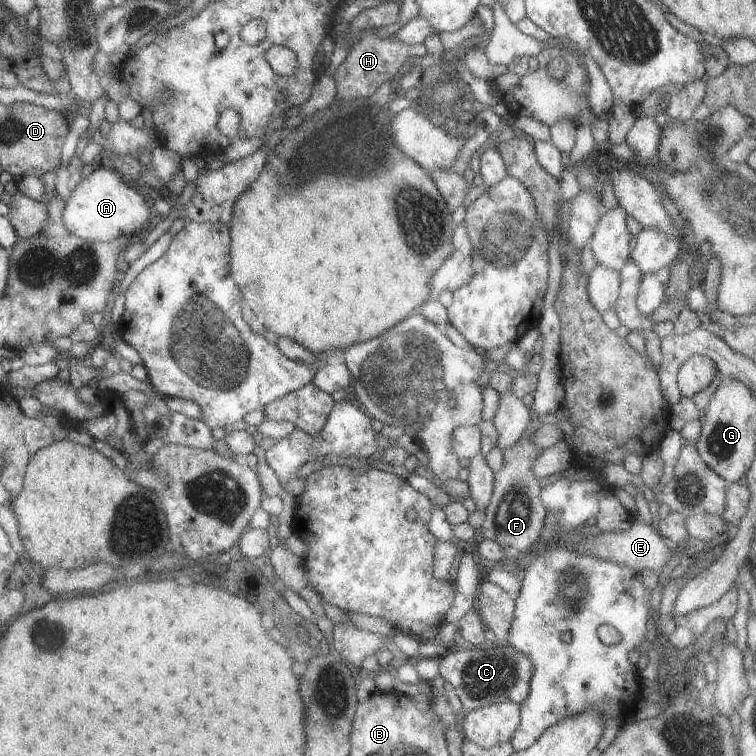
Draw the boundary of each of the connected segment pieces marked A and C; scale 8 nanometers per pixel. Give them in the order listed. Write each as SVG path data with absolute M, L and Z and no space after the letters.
M103 167L82 178L64 200L61 220L65 230L74 237L86 241L110 241L127 235L131 237L137 230L150 227L156 214L149 207L143 195L123 182L113 170Z
M456 643L440 658L438 673L445 682L453 686L461 708L468 712L503 701L520 703L527 696L532 664L528 656L507 643L498 645L494 643L484 649Z

